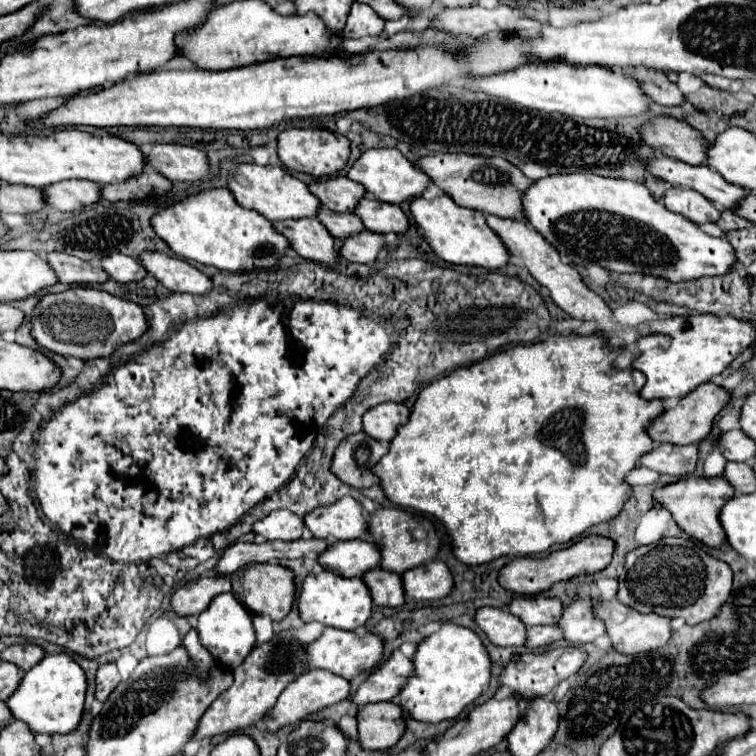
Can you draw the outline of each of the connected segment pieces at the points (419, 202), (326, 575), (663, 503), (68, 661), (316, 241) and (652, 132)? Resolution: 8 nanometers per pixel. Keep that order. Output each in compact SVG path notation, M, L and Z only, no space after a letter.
M439 195L431 201L427 201L425 197L415 197L409 209L417 229L423 231L425 241L439 259L451 265L475 265L487 271L497 271L507 265L509 253L505 251L501 239L497 239L497 235L487 227L483 213L459 207L449 199L449 195Z
M321 571L321 573L309 573L303 581L301 593L297 597L297 609L301 621L317 621L323 623L325 627L335 627L343 631L353 631L371 617L373 613L373 601L371 595L365 587L365 583L359 577L339 577L333 575L333 571Z
M685 477L679 479L677 483L669 483L667 487L659 487L653 491L653 503L667 509L675 523L679 525L679 529L683 529L689 537L709 545L709 547L719 547L723 545L725 539L725 531L721 531L721 523L717 519L721 507L727 503L727 499L733 497L733 489L729 487L729 483L723 477L717 479L707 479L707 477Z
M67 653L45 655L21 677L17 691L5 701L5 705L9 707L13 719L27 723L33 733L71 733L81 723L85 691L85 673Z
M285 219L273 223L275 231L287 237L291 249L295 249L303 259L311 259L323 265L335 265L337 247L329 231L315 219Z
M657 115L641 127L641 139L655 151L689 165L705 163L707 141L685 121Z

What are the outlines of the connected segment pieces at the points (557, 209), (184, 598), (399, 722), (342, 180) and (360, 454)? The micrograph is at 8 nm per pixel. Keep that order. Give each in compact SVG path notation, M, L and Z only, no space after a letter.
M593 173L547 175L525 189L521 205L527 223L575 265L587 265L589 261L615 273L645 273L669 281L685 281L707 275L725 275L735 259L729 241L703 233L699 225L691 223L683 215L661 207L661 203L655 201L641 183L627 179L607 179Z
M217 575L201 577L199 581L189 581L179 587L171 595L171 609L179 617L195 617L205 611L213 599L213 595L221 591L231 591L231 583Z
M371 703L357 713L359 743L367 751L387 751L405 733L405 721L395 703Z
M329 177L309 185L309 191L331 211L351 213L357 205L357 199L365 195L365 189L359 183L351 183L347 177Z
M363 431L349 435L335 449L331 471L345 485L355 489L367 489L379 483L377 475L373 475L371 469L387 453L387 449L389 447L385 443L371 439Z

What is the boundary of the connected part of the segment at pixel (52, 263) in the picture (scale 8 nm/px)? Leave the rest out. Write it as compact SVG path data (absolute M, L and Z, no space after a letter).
M47 253L47 263L55 271L57 279L65 285L95 285L109 279L109 275L101 271L101 267L91 267L91 263L67 253Z

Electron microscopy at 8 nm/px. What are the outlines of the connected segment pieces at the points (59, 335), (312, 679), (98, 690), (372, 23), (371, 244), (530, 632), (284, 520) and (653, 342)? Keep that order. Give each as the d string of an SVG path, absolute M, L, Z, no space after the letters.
M75 287L63 293L47 293L31 313L31 337L47 351L63 357L97 359L111 355L121 343L145 333L145 313L137 303L109 295L95 287Z
M307 671L303 675L299 675L295 681L291 681L283 693L279 695L277 703L267 711L267 715L263 717L265 729L267 731L277 731L285 725L297 725L303 719L307 719L311 713L317 713L325 707L331 707L343 699L349 697L349 681L341 679L339 675L333 675L331 671Z
M105 663L99 667L97 671L97 677L95 677L95 699L97 701L105 701L111 691L119 685L121 677L119 677L119 671L115 667L115 663Z
M355 1L343 29L345 39L359 39L365 35L379 35L383 31L385 19L381 19L369 5Z
M371 231L355 233L339 241L339 255L353 263L371 265L377 259L377 253L383 249L383 237Z
M549 625L549 627L529 627L527 629L525 647L527 649L539 649L539 647L549 647L555 641L561 641L561 631L557 631L557 625Z
M273 511L269 517L253 525L253 533L261 535L267 541L295 541L301 539L303 529L305 525L301 523L301 517L295 517L291 511Z
M649 335L649 337L643 337L639 343L635 343L635 349L651 349L651 347L667 347L667 345L669 345L669 337Z

